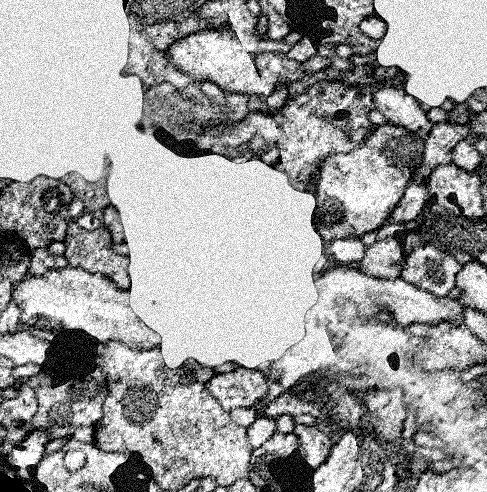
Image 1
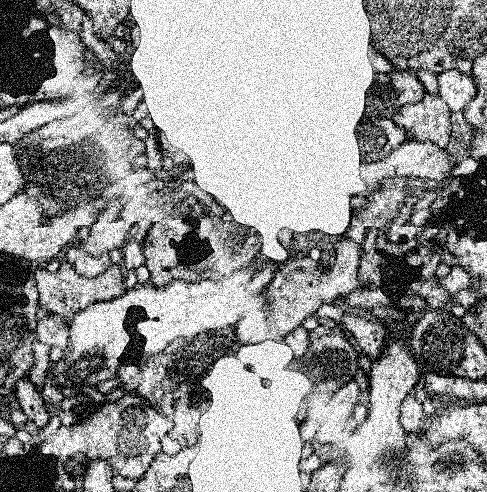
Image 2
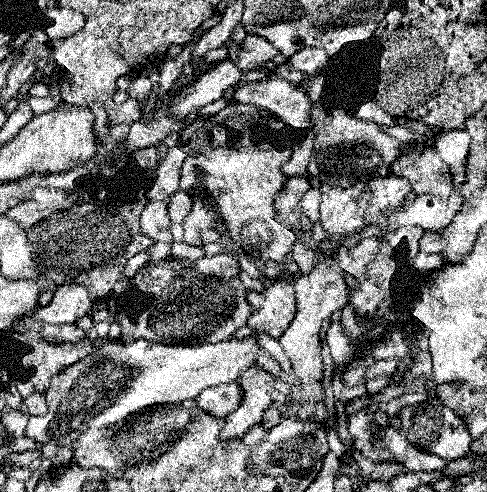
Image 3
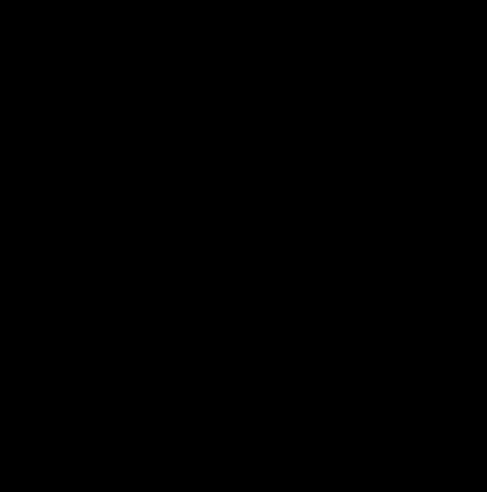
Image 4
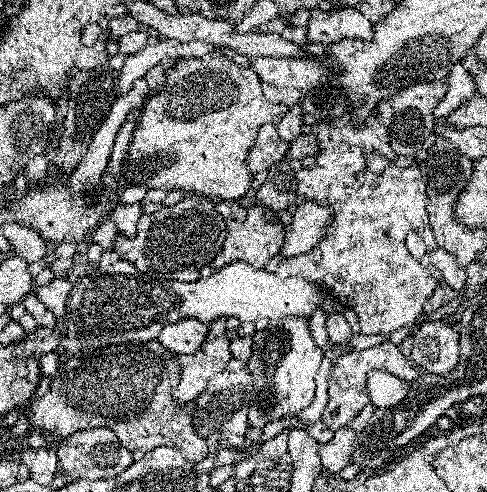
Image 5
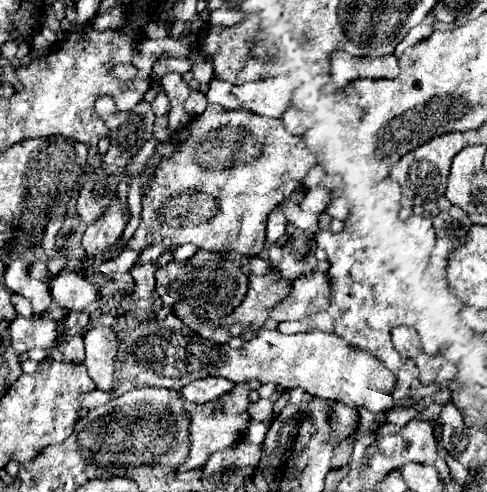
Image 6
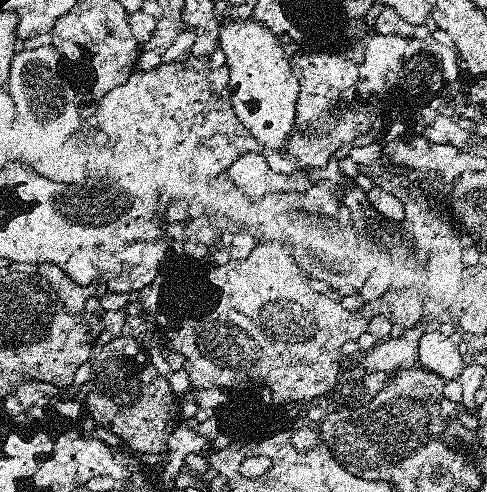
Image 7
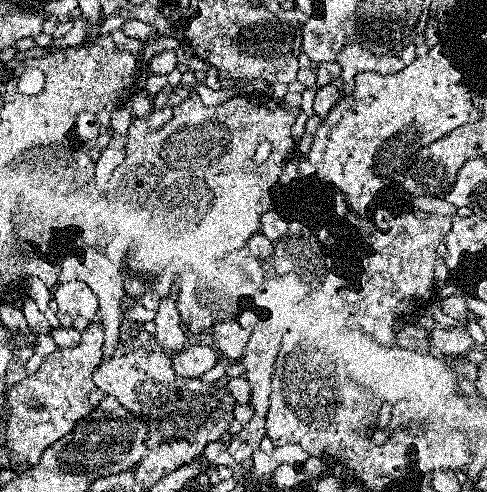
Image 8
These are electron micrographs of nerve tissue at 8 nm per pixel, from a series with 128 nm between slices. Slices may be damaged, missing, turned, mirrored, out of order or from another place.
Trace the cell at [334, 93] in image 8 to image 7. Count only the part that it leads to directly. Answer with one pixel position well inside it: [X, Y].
[109, 299]

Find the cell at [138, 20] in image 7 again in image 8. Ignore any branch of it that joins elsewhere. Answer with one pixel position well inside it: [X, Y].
[455, 307]

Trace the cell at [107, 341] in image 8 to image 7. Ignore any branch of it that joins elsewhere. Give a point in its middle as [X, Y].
[401, 352]

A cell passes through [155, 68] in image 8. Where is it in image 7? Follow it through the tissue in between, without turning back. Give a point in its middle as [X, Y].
[208, 429]

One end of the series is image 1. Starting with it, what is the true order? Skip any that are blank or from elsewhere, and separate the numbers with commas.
1, 2, 3, 5, 6, 7, 8

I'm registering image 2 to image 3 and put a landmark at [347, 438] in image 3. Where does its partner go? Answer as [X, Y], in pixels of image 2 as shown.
[367, 361]

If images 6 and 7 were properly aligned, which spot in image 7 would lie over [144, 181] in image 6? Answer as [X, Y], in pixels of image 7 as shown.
[299, 372]

